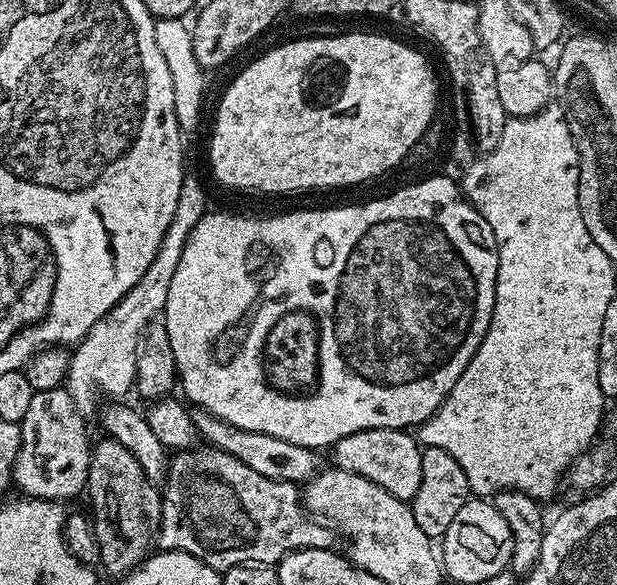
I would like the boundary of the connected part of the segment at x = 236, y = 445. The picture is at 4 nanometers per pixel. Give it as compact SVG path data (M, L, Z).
M199 407L191 410L192 422L197 434L204 437L213 448L226 451L226 455L234 455L246 467L258 471L258 475L266 475L266 479L275 481L290 481L293 483L307 483L320 472L321 454L314 449L298 447L298 443L286 443L286 439L278 439L274 435L262 435L262 431L242 431L242 427L234 427L218 415Z

